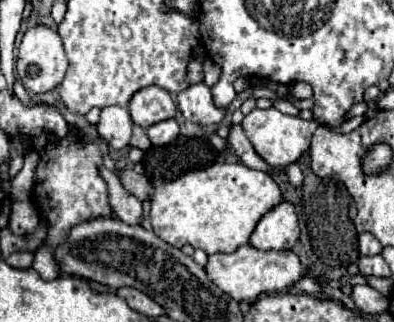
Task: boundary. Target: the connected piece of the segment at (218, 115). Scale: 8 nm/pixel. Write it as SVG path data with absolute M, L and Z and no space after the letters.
M204 82L190 86L188 90L178 94L178 108L186 120L192 120L200 126L210 126L210 124L220 124L226 110L218 108L212 100L210 86Z

